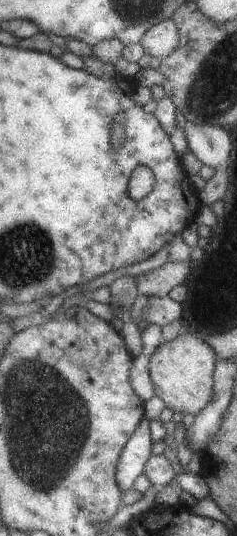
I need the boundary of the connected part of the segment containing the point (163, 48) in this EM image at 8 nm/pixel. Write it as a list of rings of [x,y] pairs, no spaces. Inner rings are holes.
[[[167,18],[145,31],[139,38],[138,44],[143,48],[145,55],[150,55],[150,57],[161,61],[176,48],[178,31],[171,18]]]

